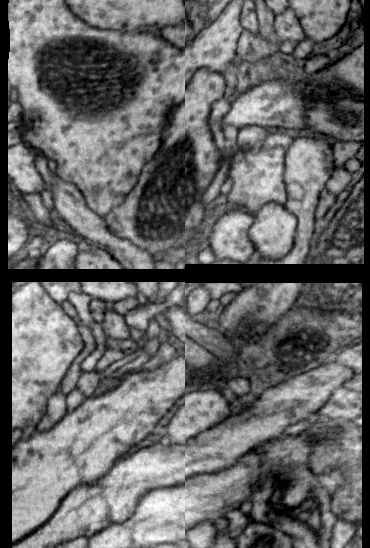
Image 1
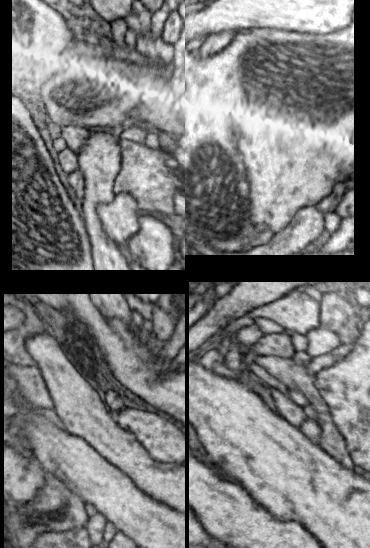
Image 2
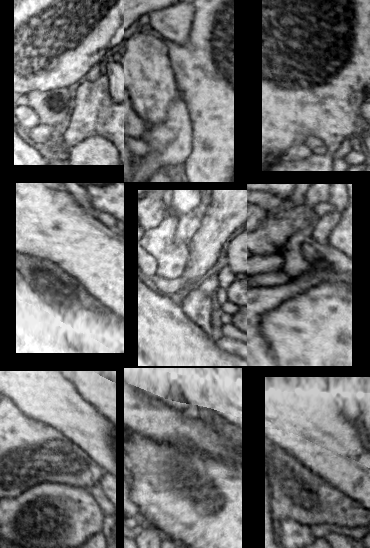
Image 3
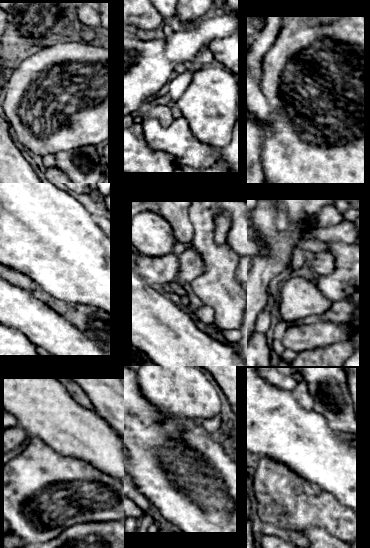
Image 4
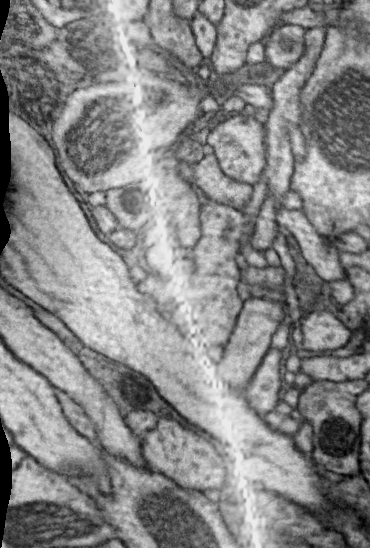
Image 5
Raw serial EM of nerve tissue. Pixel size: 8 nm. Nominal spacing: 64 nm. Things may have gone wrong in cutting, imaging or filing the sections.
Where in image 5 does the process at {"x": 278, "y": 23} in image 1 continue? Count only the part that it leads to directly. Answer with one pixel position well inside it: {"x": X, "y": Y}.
{"x": 185, "y": 6}

